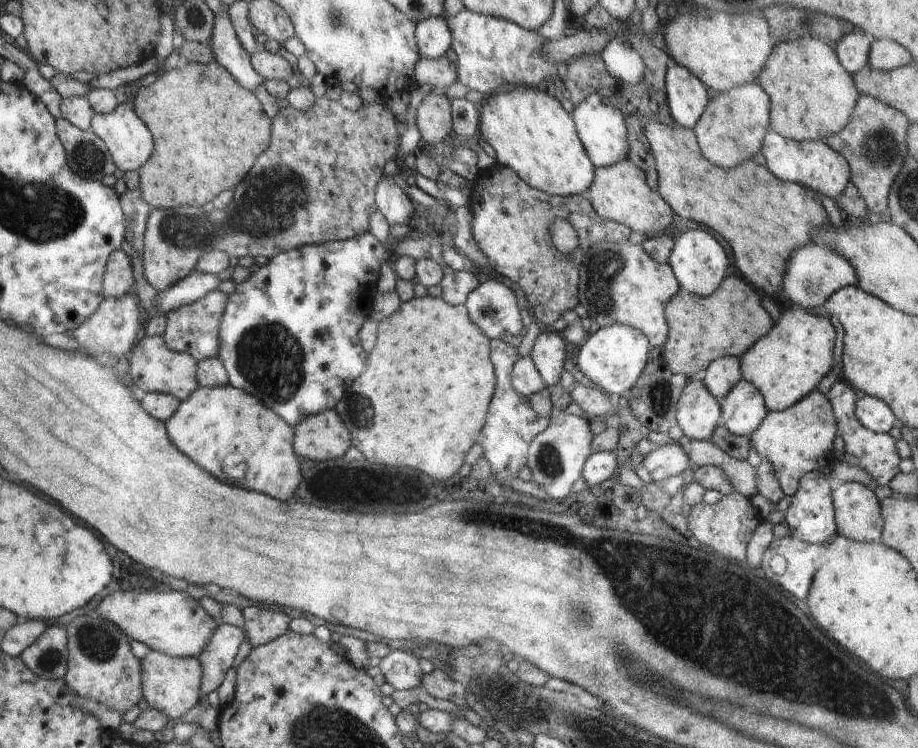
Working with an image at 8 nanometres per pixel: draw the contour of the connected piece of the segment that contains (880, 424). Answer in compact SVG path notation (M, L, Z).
M858 394L854 412L861 425L875 433L888 433L892 427L898 425L890 407L884 401L870 395Z

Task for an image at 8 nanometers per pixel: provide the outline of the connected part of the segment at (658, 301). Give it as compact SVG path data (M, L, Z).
M610 240L597 242L584 253L579 266L579 303L586 308L588 317L594 318L601 327L618 323L637 328L648 338L652 346L660 347L660 344L664 344L669 331L666 318L664 318L664 304L680 290L676 280L672 267L655 261L643 249L643 245L629 241L625 243Z

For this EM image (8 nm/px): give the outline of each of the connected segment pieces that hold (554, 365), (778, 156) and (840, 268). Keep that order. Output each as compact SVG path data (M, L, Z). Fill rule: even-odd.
M543 328L534 341L530 358L547 387L559 382L566 360L565 338L555 331Z
M768 132L764 138L762 154L766 158L766 164L770 172L780 180L790 180L804 187L816 191L820 195L830 196L837 199L851 181L851 168L849 162L838 154L827 141L797 141L782 138L776 132Z
M812 240L802 248L798 248L788 260L784 282L782 282L782 292L788 296L790 302L799 304L809 312L815 312L820 311L823 304L837 290L847 286L856 286L858 281L854 267L843 256L836 254L836 251L826 245L817 244Z

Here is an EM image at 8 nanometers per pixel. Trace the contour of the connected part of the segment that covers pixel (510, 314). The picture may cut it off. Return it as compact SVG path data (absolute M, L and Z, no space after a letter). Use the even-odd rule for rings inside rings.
M494 278L480 283L468 294L464 306L468 314L470 314L472 322L474 322L476 326L480 326L490 340L500 338L505 333L511 334L512 336L522 333L522 316L520 315L520 308L515 292L502 281L498 281Z

